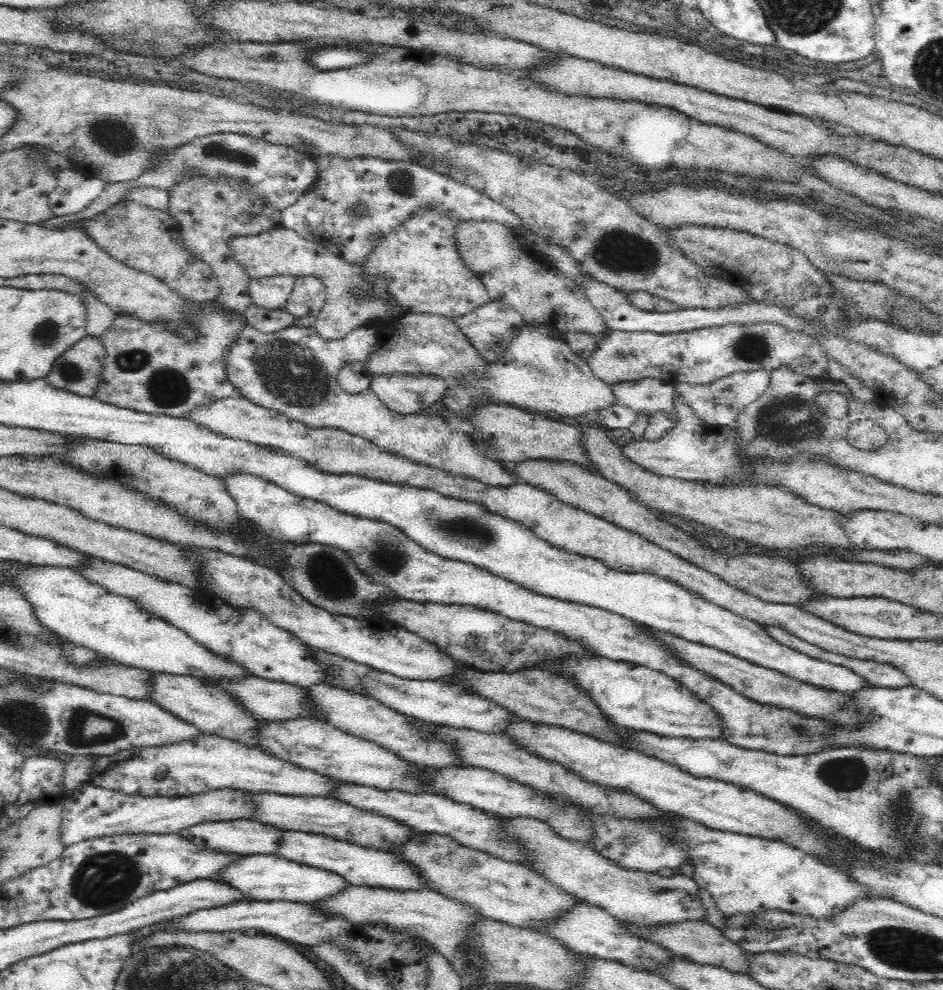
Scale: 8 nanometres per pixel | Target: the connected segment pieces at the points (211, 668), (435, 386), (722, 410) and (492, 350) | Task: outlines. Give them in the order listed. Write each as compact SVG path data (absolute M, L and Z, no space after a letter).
M32 565L30 570L18 572L13 584L19 586L19 589L26 595L40 624L43 624L61 638L75 645L86 647L107 660L152 672L162 672L174 676L191 676L208 682L228 681L228 683L231 683L234 681L235 683L236 681L256 677L239 662L210 652L180 628L176 628L173 624L162 620L153 612L148 612L143 604L134 602L134 600L130 600L125 596L107 592L103 586L88 581L86 577L74 569L49 568L48 566L36 567Z
M374 374L369 391L395 414L412 415L440 400L449 380L435 374Z
M760 367L748 372L735 372L707 385L694 386L686 383L677 383L676 385L677 392L685 398L685 402L694 409L694 412L702 420L724 427L734 425L738 415L744 412L751 402L758 400L759 396L767 391L770 383L771 373Z
M491 300L462 316L456 316L453 321L468 337L468 341L478 351L478 355L487 362L496 362L506 352L508 344L520 334L522 326L526 324L516 309L502 304L499 300Z

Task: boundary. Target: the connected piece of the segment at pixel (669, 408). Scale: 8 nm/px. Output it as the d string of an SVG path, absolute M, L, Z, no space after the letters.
M648 378L612 384L610 387L618 405L650 416L661 410L667 412L672 420L677 420L676 409L672 405L672 384L658 378Z

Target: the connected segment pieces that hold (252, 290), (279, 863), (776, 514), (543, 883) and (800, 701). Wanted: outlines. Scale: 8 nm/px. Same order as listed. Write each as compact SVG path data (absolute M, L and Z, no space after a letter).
M290 275L250 279L248 282L250 300L254 305L266 310L285 309L295 279Z
M247 855L230 863L221 874L221 880L256 901L288 900L290 902L315 903L328 900L351 884L339 874L324 868L306 866L276 855Z
M594 426L587 428L580 427L584 430L584 449L586 449L586 457L590 459L590 463L596 467L596 471L603 478L614 481L620 485L624 491L628 491L636 501L642 505L646 505L652 512L658 514L669 514L681 516L686 520L696 521L705 527L716 528L728 536L734 538L742 538L750 544L760 544L766 548L778 548L778 550L790 550L790 548L800 548L800 546L808 546L808 544L824 544L831 548L852 548L846 533L840 527L840 517L838 513L832 510L819 508L812 504L803 502L798 496L789 494L784 487L771 487L770 485L742 484L738 486L726 484L706 484L702 481L689 481L676 479L666 476L658 476L644 468L632 463L622 453L621 448L609 439L608 434L596 429Z
M421 833L421 835L418 835L411 843L406 843L405 845L398 847L397 849L394 849L393 853L397 854L399 858L407 860L409 864L415 864L415 868L419 870L419 875L423 876L423 878L425 878L425 880L429 882L430 890L436 891L442 896L449 896L450 898L455 898L460 902L465 902L466 904L469 904L470 907L476 909L478 913L482 914L482 917L485 917L488 920L496 920L497 922L500 922L502 924L508 924L513 928L522 928L523 930L534 930L535 932L543 932L545 928L548 928L548 926L550 926L550 924L556 924L558 920L566 918L566 916L568 916L568 912L570 912L572 908L576 908L576 905L578 903L587 903L583 902L583 900L580 900L579 898L576 898L573 894L568 894L567 892L561 890L561 888L554 886L551 882L549 882L549 880L546 880L543 876L540 876L536 871L530 869L528 866L521 865L520 863L506 862L502 859L492 857L492 855L489 855L486 852L477 851L473 848L462 846L460 843L456 842L449 836L437 835L434 833Z
M653 629L653 634L666 646L669 646L669 650L680 660L705 672L708 676L731 686L736 692L747 696L750 700L754 700L760 704L769 704L770 706L788 709L800 713L802 716L829 720L834 724L843 724L843 726L856 726L856 724L860 724L860 721L858 721L859 716L855 712L847 712L845 710L844 706L848 702L848 695L844 693L806 684L800 680L790 678L781 672L756 666L756 664L749 663L748 660L732 656L716 648L678 638L667 632Z

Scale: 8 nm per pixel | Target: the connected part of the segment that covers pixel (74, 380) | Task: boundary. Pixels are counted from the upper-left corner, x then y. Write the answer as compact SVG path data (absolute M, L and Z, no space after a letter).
M87 334L54 360L45 379L54 388L93 396L105 354L101 336Z

